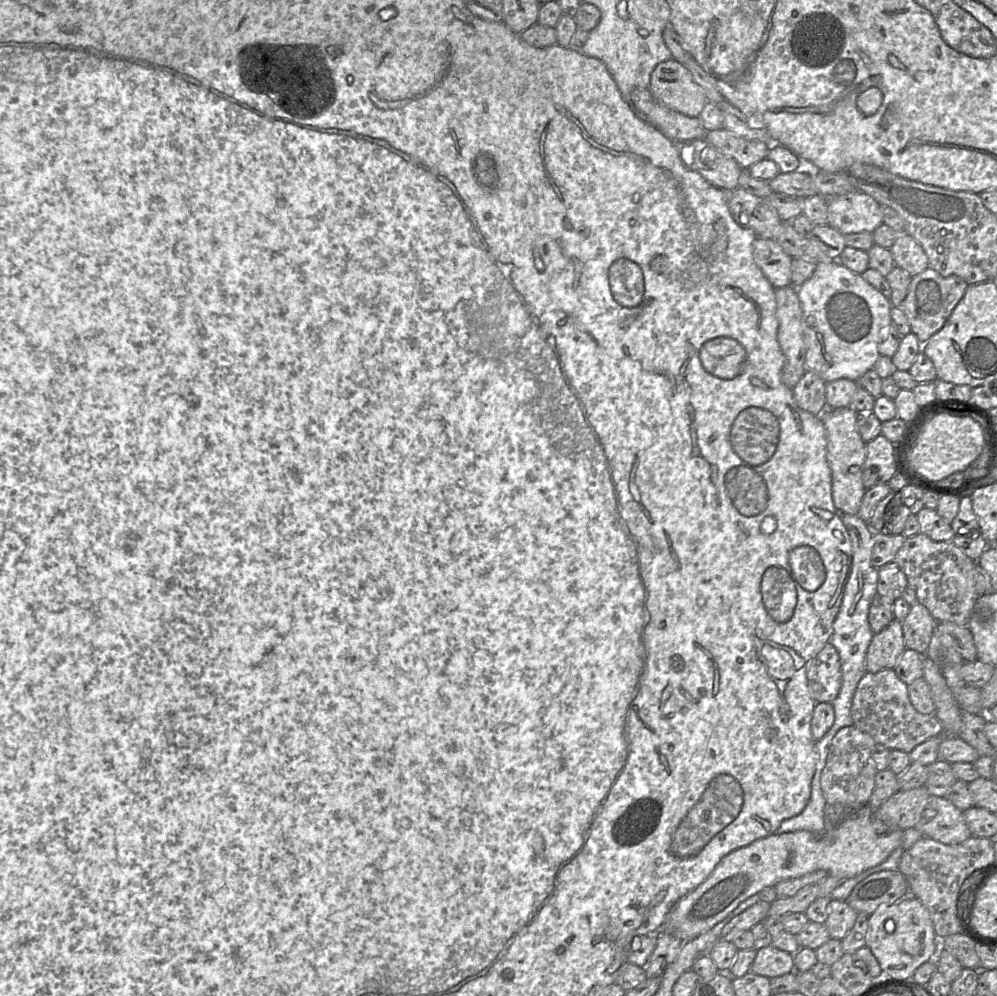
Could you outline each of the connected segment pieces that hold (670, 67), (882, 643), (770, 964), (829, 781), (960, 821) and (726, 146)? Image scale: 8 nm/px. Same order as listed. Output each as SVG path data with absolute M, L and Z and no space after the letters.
M674 58L654 68L649 90L659 103L689 117L699 117L707 102L690 71Z
M894 619L882 631L873 635L866 654L867 672L893 669L905 649L902 622Z
M760 943L750 971L769 979L794 972L794 954L780 950L770 943Z
M851 725L841 728L830 744L826 764L820 782L826 801L830 806L858 809L873 800L877 769L873 760L875 740L867 733Z
M930 795L916 824L923 837L943 844L958 844L972 836L964 811L948 798Z
M727 130L707 131L705 139L724 155L735 160L742 169L767 158L771 144L747 140Z

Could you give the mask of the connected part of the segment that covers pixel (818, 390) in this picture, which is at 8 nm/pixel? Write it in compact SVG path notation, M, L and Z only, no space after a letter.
M805 370L792 390L794 399L801 409L816 416L820 416L826 409L826 382L814 372Z

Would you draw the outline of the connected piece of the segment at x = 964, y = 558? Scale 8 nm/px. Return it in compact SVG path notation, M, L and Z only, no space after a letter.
M923 533L906 538L894 560L905 573L908 586L916 591L918 603L927 608L937 622L968 627L980 596L976 592L976 562L952 541L934 541Z

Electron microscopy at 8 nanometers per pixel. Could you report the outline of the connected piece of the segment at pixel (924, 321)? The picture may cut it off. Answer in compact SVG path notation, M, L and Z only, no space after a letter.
M930 267L911 277L908 293L901 303L913 334L921 344L926 343L946 323L953 310L963 298L968 284L957 276L942 276Z

